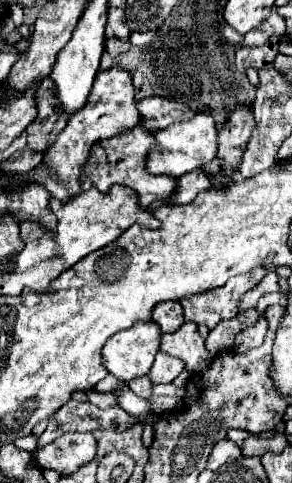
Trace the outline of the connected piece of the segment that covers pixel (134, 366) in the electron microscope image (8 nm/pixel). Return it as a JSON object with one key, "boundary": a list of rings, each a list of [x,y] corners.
{"boundary":[[[136,322],[126,332],[114,334],[102,348],[102,364],[118,380],[146,376],[160,346],[160,328],[150,322]]]}

